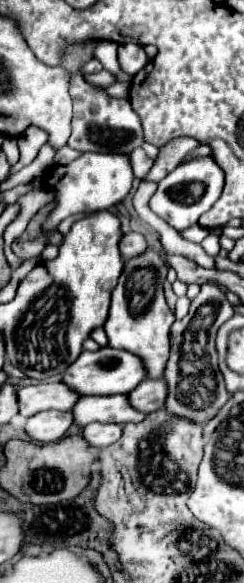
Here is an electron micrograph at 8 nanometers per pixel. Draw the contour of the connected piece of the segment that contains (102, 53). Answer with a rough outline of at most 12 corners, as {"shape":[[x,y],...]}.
{"shape":[[100,41],[94,50],[97,58],[117,82],[130,82],[117,59],[118,44]]}

